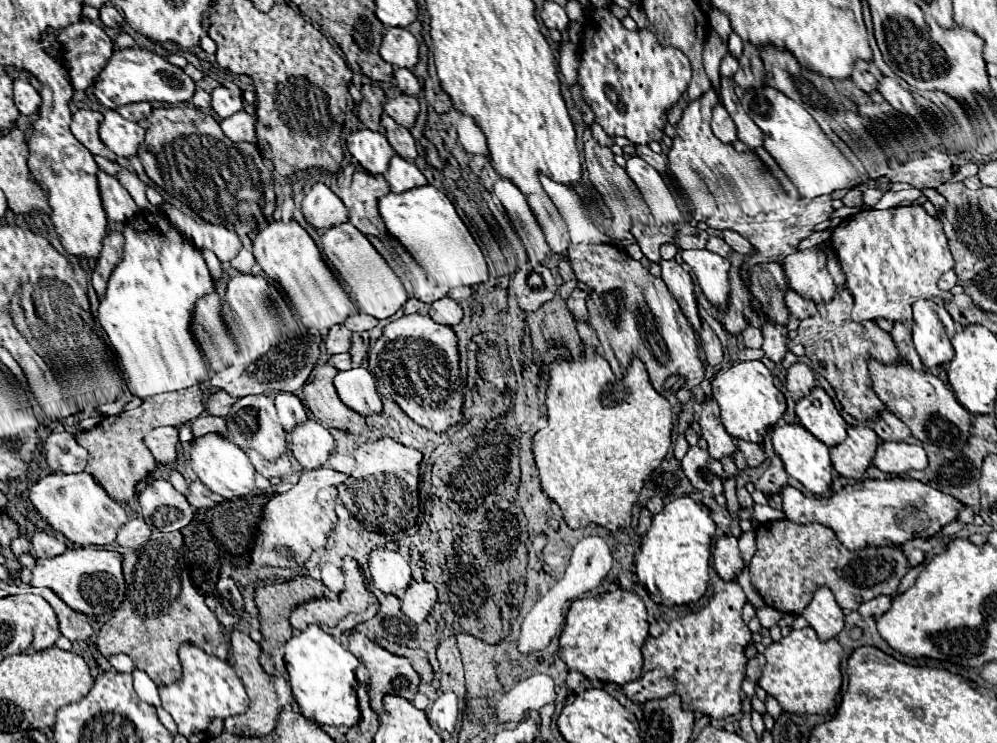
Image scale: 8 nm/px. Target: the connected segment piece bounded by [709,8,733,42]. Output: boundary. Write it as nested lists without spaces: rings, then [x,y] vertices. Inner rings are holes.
[[[711,8],[709,18],[711,18],[711,26],[713,26],[713,30],[721,36],[723,42],[727,42],[729,34],[733,32],[733,28],[731,28],[731,24],[729,24],[729,18],[727,18],[719,8]]]

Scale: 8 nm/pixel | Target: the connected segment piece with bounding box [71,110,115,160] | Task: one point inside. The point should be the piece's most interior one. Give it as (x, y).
(85, 122)

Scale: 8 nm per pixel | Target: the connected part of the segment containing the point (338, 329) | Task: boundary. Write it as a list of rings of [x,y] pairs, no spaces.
[[[333,326],[329,330],[325,346],[327,346],[327,352],[331,356],[339,354],[339,352],[349,352],[349,348],[351,348],[351,332],[345,326]]]

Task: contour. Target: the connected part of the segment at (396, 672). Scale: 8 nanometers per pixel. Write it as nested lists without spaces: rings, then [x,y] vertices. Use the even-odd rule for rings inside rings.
[[[351,632],[349,634],[349,652],[353,652],[359,660],[359,668],[355,671],[357,680],[367,688],[369,698],[371,698],[371,708],[383,716],[383,696],[385,694],[395,694],[407,700],[413,700],[417,686],[419,686],[419,674],[413,670],[407,658],[393,656],[375,642],[371,642],[365,634],[361,632]]]

